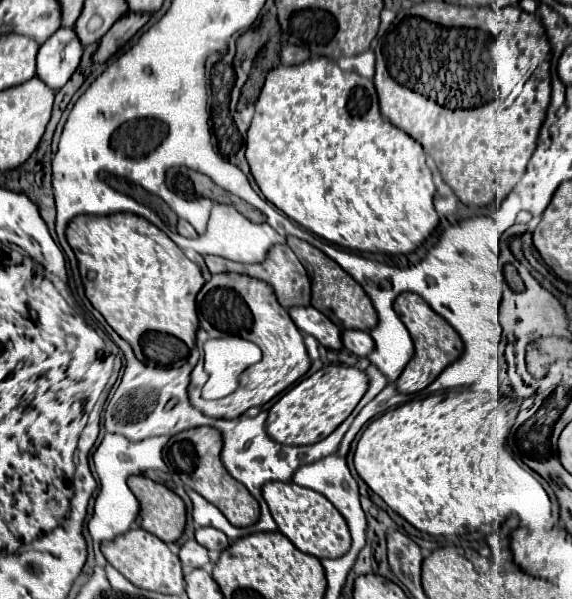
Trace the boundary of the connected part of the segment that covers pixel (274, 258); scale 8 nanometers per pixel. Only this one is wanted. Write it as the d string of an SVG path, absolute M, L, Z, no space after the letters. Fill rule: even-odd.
M285 244L273 246L269 250L265 262L259 262L259 264L239 264L239 262L231 262L231 260L225 260L225 258L219 258L219 256L205 256L205 264L207 264L211 274L237 272L237 274L247 274L247 276L253 276L253 278L259 278L259 280L267 282L275 290L275 296L277 296L277 300L283 308L307 306L309 300L311 300L311 288L309 288L311 284L309 284L307 272L305 272L303 264L297 260L297 256Z

